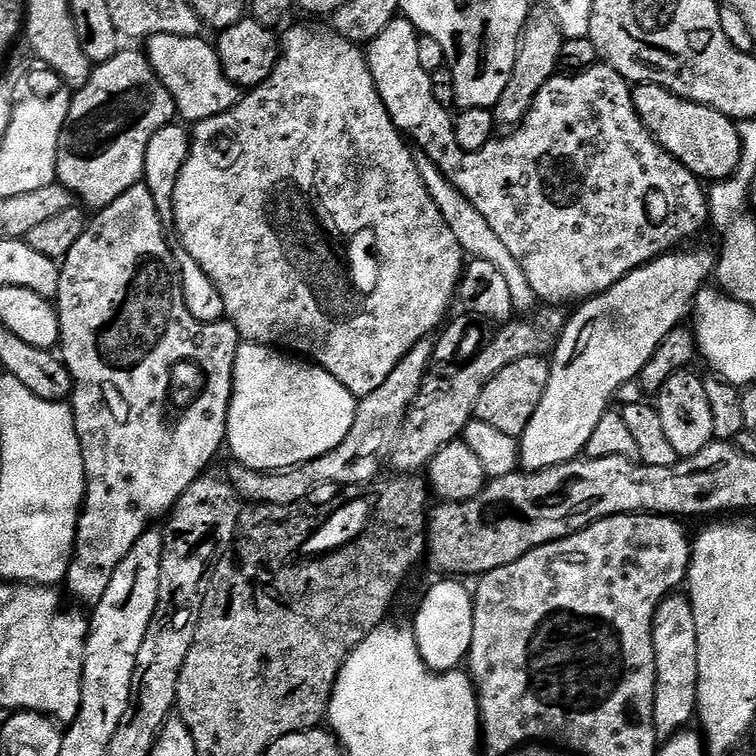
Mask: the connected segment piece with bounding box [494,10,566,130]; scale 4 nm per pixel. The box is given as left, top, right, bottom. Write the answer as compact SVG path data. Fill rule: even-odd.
M547 10L529 11L528 21L524 24L524 30L520 38L520 49L516 51L514 70L510 74L510 82L506 82L506 90L502 90L502 98L498 98L494 109L497 125L505 129L515 129L526 118L526 114L532 109L534 98L546 82L557 75L560 68L560 55L566 39L564 31L558 26L551 12Z

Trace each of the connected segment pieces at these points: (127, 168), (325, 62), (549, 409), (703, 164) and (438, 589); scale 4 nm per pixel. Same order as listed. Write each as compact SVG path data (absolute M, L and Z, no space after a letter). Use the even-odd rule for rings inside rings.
M143 51L117 52L116 56L106 63L95 65L88 85L73 95L72 108L68 111L58 142L56 155L58 183L66 186L66 190L70 190L73 197L85 209L99 210L110 206L114 198L122 198L122 194L126 194L130 186L143 181L146 146L150 146L150 138L154 138L154 134L158 134L162 126L173 123L177 116L174 98L170 98L170 90L162 86L158 74L154 74L147 55Z
M331 27L292 28L285 36L282 36L282 51L279 60L276 61L276 69L270 74L270 78L266 78L266 82L262 82L256 88L245 91L239 102L229 112L223 112L214 118L195 121L190 135L192 145L190 146L188 161L186 166L182 166L182 174L178 174L178 186L174 190L174 226L178 230L186 254L190 254L190 258L194 258L194 262L198 262L198 266L202 266L202 270L206 270L206 278L210 278L210 282L214 282L214 286L218 286L218 294L222 294L224 315L228 323L236 327L241 341L249 344L267 344L277 350L287 350L289 353L299 354L301 357L307 358L313 364L320 365L330 374L334 374L334 378L338 378L338 382L342 382L342 386L346 386L346 390L350 390L352 396L363 398L374 394L374 390L378 390L378 386L382 386L382 382L386 382L386 378L390 378L394 366L398 366L400 359L407 355L408 351L419 340L429 339L433 335L431 332L434 331L433 333L435 333L445 323L446 317L449 315L449 313L447 314L448 307L451 306L452 299L455 301L458 296L460 281L466 267L466 255L453 231L450 230L450 226L446 224L446 219L439 212L438 206L430 196L430 192L418 172L416 157L409 141L394 126L394 122L374 86L374 78L368 69L367 55L351 40L339 36Z
M692 248L689 252L680 252L684 250L669 250L654 260L648 261L640 268L635 270L628 276L623 276L616 285L612 288L606 289L605 292L599 293L590 300L583 301L575 309L577 310L573 316L567 317L564 325L564 333L560 335L560 339L556 342L556 347L550 356L550 367L552 369L552 377L546 386L546 394L542 394L542 402L538 402L538 410L534 410L534 418L530 418L530 422L526 426L526 430L518 437L520 441L520 468L523 471L529 472L545 472L548 468L554 468L559 464L568 464L572 460L577 459L587 449L590 442L590 434L594 434L594 429L597 428L598 422L602 422L604 415L609 412L612 399L616 396L616 391L619 390L623 384L628 384L639 377L640 372L646 366L646 362L650 362L650 358L660 349L660 343L669 336L675 328L681 327L685 323L684 315L693 311L696 295L699 294L700 289L705 287L713 279L716 271L716 262L718 259L717 253L712 252L708 248Z
M657 84L635 85L632 89L632 101L634 102L634 110L638 114L638 118L642 118L648 133L674 159L682 162L682 166L686 166L686 170L690 170L695 176L699 176L701 181L719 182L727 180L729 176L735 176L736 167L740 164L740 151L742 150L737 121L705 104L699 104L693 100L683 100L680 96L675 96L670 90L666 90Z
M440 578L429 590L416 612L414 631L418 650L433 672L450 672L459 669L467 661L474 638L474 596L463 588L456 578Z

